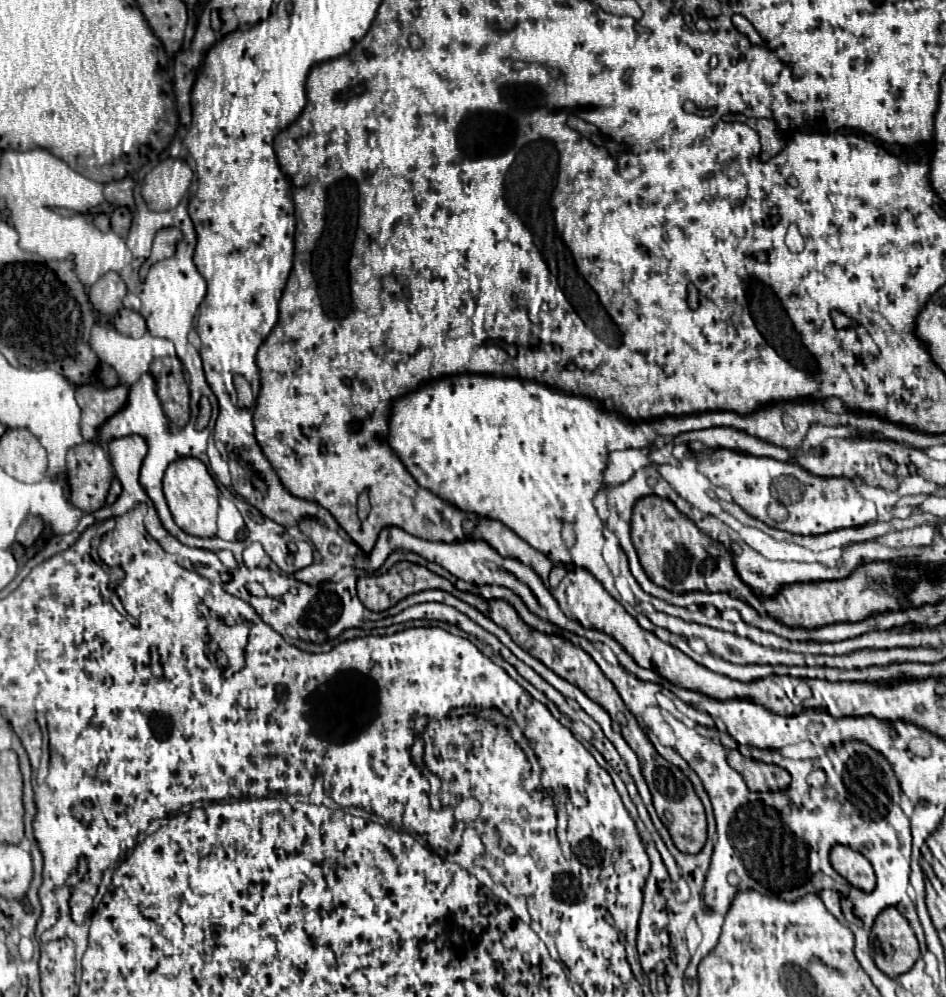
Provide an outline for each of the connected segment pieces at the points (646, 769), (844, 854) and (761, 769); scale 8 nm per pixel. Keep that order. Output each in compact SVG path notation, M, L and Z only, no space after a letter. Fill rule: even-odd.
M616 706L616 720L620 720L620 718L626 718L626 722L622 724L622 736L640 760L642 774L644 774L646 784L648 784L652 798L654 798L654 808L658 814L664 814L664 818L668 820L666 828L674 840L674 846L680 852L698 854L706 844L706 814L704 814L704 806L702 806L700 798L696 796L696 792L692 788L692 782L682 774L682 770L678 766L672 766L668 760L658 756L658 752L654 750L646 732L638 726L636 718L624 706L622 708ZM670 816L672 816L672 820L670 820Z
M834 846L830 852L830 864L854 888L864 892L872 892L876 888L876 874L872 864L860 852L848 846Z
M738 750L728 752L728 764L738 770L750 792L778 792L790 784L790 774L774 764L746 760Z

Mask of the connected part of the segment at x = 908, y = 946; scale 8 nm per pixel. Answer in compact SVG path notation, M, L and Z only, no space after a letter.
M886 908L878 916L872 926L870 946L876 966L890 978L908 972L920 956L914 930L896 908Z

